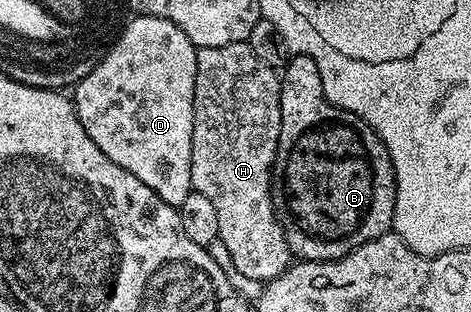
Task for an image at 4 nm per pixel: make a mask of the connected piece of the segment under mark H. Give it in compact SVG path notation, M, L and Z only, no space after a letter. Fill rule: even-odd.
M228 43L228 47L204 47L196 55L196 83L194 84L194 122L192 123L192 167L190 183L193 192L206 196L216 207L220 222L218 239L228 247L234 272L248 280L260 282L276 279L292 263L288 239L284 239L282 224L272 203L270 187L274 161L278 158L280 139L279 70L268 67L252 51L249 43Z

